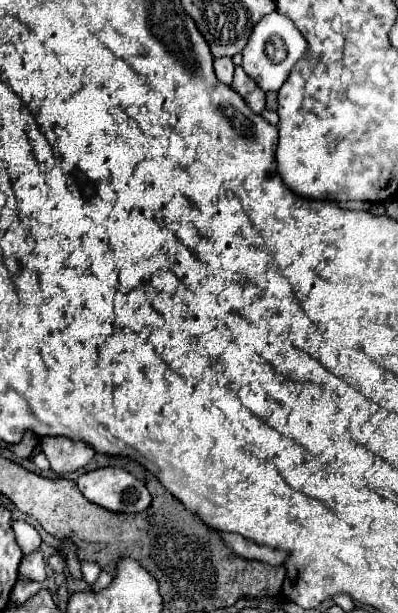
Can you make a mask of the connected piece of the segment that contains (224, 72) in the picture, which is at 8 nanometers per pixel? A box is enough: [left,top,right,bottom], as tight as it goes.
[215,57,233,85]

